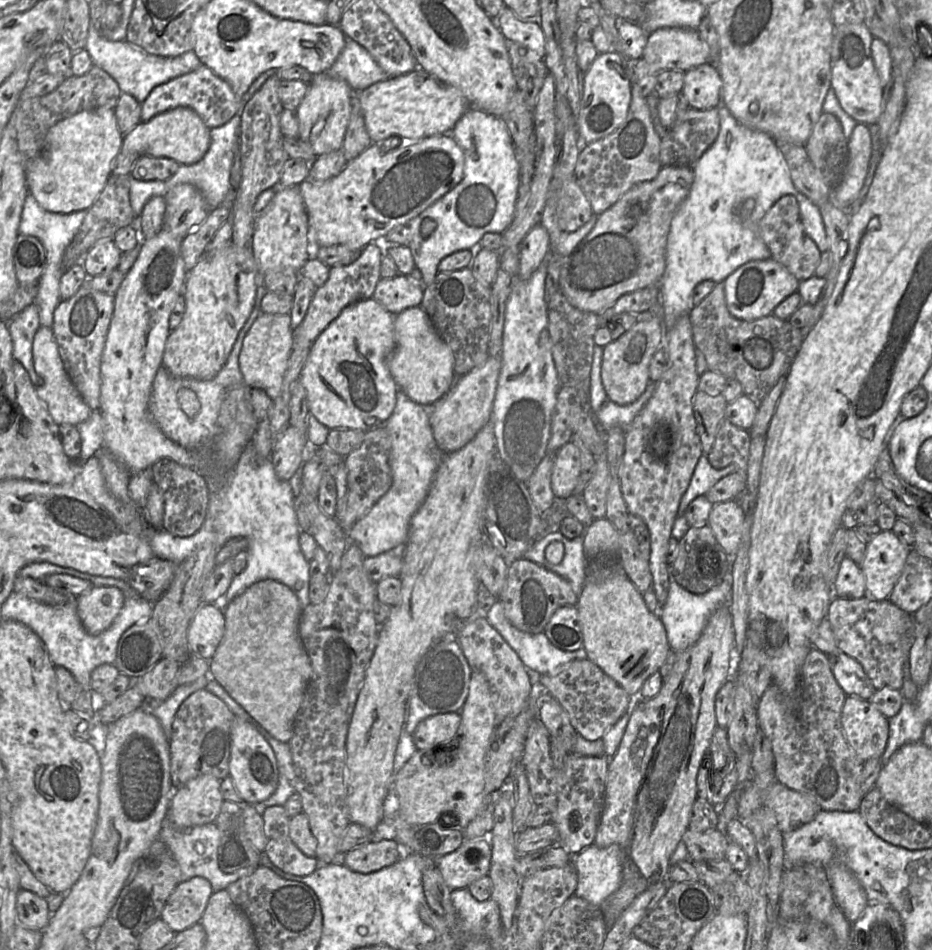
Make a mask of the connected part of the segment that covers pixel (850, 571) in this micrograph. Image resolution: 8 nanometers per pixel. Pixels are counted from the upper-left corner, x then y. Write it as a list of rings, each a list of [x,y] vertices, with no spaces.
[[[846,555],[841,562],[834,584],[834,597],[859,599],[866,596],[866,594],[865,577],[860,565]]]

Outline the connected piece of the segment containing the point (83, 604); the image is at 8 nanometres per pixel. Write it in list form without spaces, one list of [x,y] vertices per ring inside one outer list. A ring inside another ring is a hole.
[[[94,587],[76,598],[77,614],[90,635],[107,630],[119,614],[124,595],[116,587]]]

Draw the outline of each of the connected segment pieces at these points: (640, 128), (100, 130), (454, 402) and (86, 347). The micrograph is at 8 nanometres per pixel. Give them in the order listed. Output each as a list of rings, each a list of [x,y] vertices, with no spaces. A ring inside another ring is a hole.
[[[632,83],[631,103],[625,121],[611,134],[583,144],[579,153],[575,179],[595,215],[607,210],[637,183],[655,178],[661,169],[661,137],[654,128],[646,98],[639,86]]]
[[[99,107],[78,112],[52,126],[40,154],[26,168],[28,192],[39,206],[52,213],[87,211],[105,187],[112,162],[123,143],[113,109]]]
[[[489,356],[480,367],[457,376],[453,386],[429,408],[433,437],[443,453],[463,448],[491,420],[500,368],[501,357]]]
[[[81,286],[68,300],[61,300],[53,314],[52,332],[64,368],[92,411],[100,407],[100,366],[106,336],[113,316],[115,296]]]

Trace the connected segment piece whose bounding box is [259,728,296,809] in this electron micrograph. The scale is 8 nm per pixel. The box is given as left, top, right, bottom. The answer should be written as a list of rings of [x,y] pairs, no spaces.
[[[259,728],[261,734],[271,746],[278,767],[278,785],[274,793],[265,801],[259,804],[262,809],[270,806],[283,806],[288,798],[293,795],[295,788],[293,786],[293,762],[289,743],[276,740],[265,730]]]

